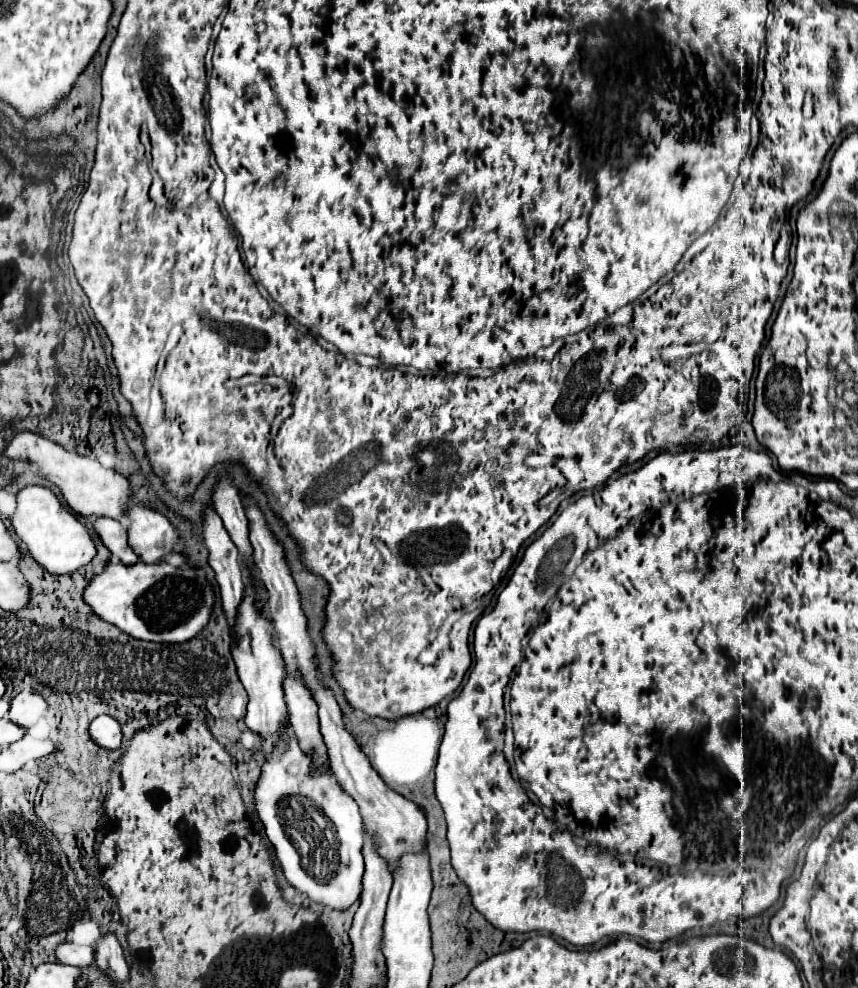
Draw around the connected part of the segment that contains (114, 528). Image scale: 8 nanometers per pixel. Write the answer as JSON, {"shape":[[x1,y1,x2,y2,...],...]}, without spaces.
{"shape":[[95,518,91,524,93,524,95,534,101,538,101,542,109,548,109,552,113,556,117,556,123,564,137,562,137,554,131,552,129,544,127,544,125,524,121,524,119,520,113,520,113,518]]}

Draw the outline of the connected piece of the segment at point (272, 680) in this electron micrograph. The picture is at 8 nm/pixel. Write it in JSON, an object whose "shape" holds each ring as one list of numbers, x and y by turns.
{"shape":[[247,592,245,604,241,604,241,648,233,654,237,664,237,674,249,694,245,724,263,740,263,750,269,754,281,742,281,728,287,724,285,700,281,692,281,680,285,676,283,656,273,646,273,632,269,632,271,622,261,620,257,612,253,612,253,592]]}

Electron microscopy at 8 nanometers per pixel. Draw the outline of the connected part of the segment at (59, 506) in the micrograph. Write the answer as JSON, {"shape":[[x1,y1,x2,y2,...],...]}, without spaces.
{"shape":[[25,486,17,492,17,510,11,514,13,532,21,548,47,572,71,574,87,566,97,554,95,542,87,528,79,524,77,516,65,508,65,504,43,486]]}

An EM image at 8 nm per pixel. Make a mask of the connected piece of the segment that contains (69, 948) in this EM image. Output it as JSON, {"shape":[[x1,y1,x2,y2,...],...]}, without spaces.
{"shape":[[71,942,57,944,55,948,55,958,57,962,65,962,71,966,93,966,93,946,77,946]]}

